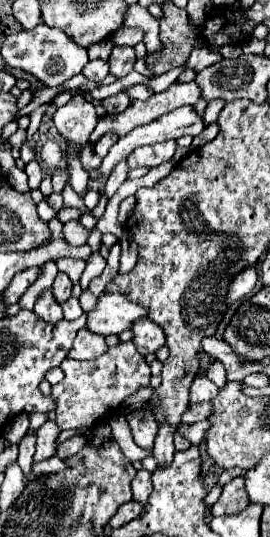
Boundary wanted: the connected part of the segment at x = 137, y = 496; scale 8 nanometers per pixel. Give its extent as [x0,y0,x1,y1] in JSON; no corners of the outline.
[133,469,153,505]

